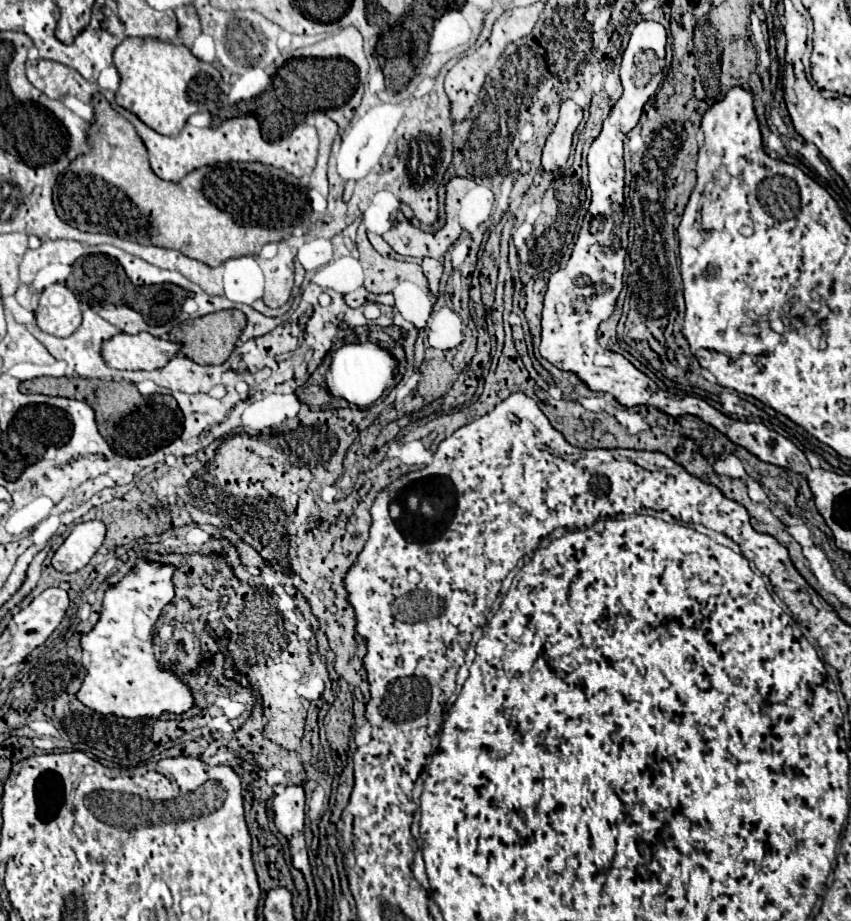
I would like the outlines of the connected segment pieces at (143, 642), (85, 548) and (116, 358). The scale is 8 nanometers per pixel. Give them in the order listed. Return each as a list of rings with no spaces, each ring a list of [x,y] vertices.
[[[138,558],[134,568],[118,584],[106,590],[100,620],[88,634],[80,638],[82,650],[90,654],[90,666],[80,690],[76,692],[76,700],[80,700],[90,710],[98,714],[112,714],[118,718],[160,718],[162,714],[184,714],[186,710],[196,706],[190,684],[182,680],[176,668],[166,668],[162,666],[162,662],[158,662],[152,642],[154,628],[162,608],[174,602],[176,598],[176,590],[172,582],[176,570],[178,568],[172,564],[160,564],[148,558]]]
[[[100,520],[76,524],[70,536],[64,540],[64,544],[54,552],[52,566],[58,572],[66,572],[66,574],[82,570],[100,548],[104,534],[106,530]]]
[[[148,332],[116,334],[102,344],[102,360],[118,370],[156,370],[162,368],[180,344],[156,338]]]

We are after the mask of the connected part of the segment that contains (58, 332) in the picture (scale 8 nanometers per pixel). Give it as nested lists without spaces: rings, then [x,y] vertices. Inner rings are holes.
[[[52,284],[42,290],[36,308],[36,324],[40,330],[54,336],[68,336],[80,326],[80,302],[62,284]]]

